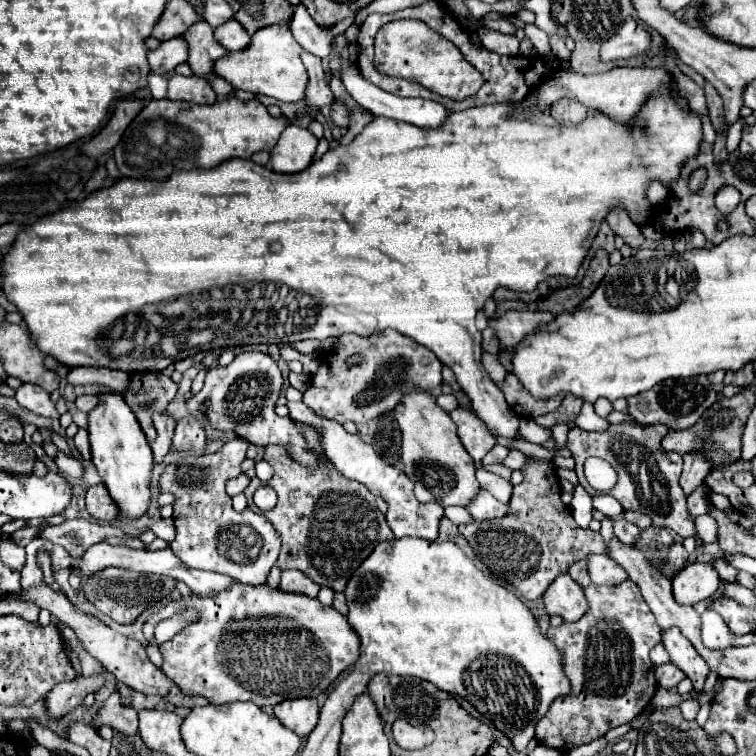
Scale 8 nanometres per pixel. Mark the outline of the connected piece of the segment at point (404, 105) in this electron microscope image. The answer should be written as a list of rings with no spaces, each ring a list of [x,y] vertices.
[[[342,61],[340,63],[340,71],[342,71],[342,83],[346,87],[346,91],[368,111],[372,111],[374,115],[380,117],[392,117],[398,121],[406,121],[406,123],[414,123],[420,127],[440,127],[448,117],[450,117],[450,109],[438,101],[430,101],[430,99],[404,99],[404,97],[396,97],[388,91],[378,89],[376,85],[364,81],[360,77],[360,71],[356,71],[356,63],[354,61]]]

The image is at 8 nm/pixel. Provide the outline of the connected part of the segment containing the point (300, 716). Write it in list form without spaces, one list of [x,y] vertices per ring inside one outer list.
[[[290,699],[274,707],[276,719],[292,729],[298,737],[308,737],[318,723],[318,703],[316,699]]]

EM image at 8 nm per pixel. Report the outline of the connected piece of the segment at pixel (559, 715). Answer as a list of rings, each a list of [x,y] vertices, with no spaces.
[[[624,581],[612,587],[590,585],[584,589],[588,611],[576,623],[562,623],[560,627],[550,627],[546,637],[556,645],[562,655],[562,669],[570,679],[570,693],[552,701],[548,713],[536,723],[536,739],[540,745],[568,751],[572,747],[590,743],[602,737],[608,729],[630,723],[640,715],[652,701],[656,693],[656,679],[652,677],[652,661],[648,657],[650,649],[660,643],[660,627],[654,619],[654,613],[648,609],[640,589],[632,581]]]

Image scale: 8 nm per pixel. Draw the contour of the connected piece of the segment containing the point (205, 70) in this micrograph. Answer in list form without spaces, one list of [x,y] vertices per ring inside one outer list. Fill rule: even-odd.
[[[196,21],[180,35],[180,39],[188,45],[188,63],[194,75],[204,77],[212,73],[212,63],[226,51],[220,43],[216,43],[212,31],[214,29],[206,21]]]

